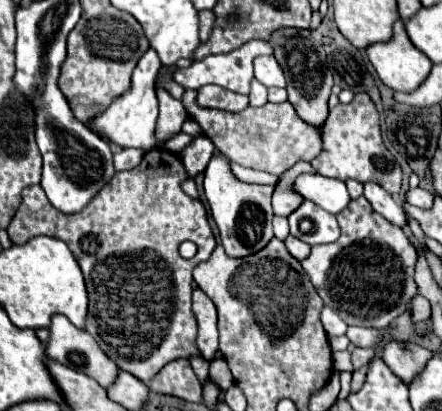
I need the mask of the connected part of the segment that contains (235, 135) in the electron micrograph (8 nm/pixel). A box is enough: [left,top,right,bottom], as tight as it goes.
[184,89,322,177]

